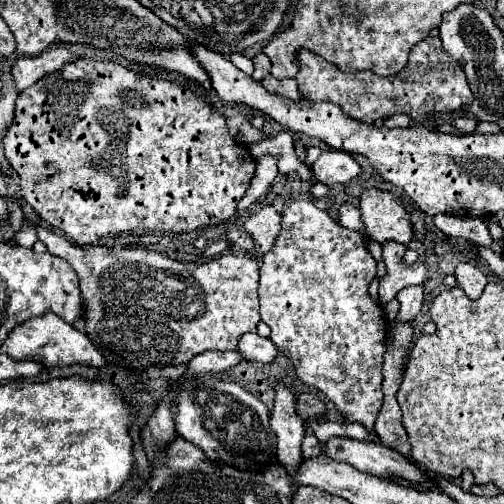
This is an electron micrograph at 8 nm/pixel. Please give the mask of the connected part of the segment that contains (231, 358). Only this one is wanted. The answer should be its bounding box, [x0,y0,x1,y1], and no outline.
[186,352,240,376]

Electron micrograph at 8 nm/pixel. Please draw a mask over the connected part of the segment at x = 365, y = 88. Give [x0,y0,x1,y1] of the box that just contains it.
[296,36,474,124]

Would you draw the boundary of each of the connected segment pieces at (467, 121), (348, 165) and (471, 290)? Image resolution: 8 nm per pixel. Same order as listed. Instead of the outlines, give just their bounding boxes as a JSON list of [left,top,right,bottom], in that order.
[[454,116,476,134],[314,150,360,184],[456,264,488,300]]

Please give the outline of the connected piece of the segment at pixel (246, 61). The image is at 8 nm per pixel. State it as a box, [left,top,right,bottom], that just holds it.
[230,54,254,76]

